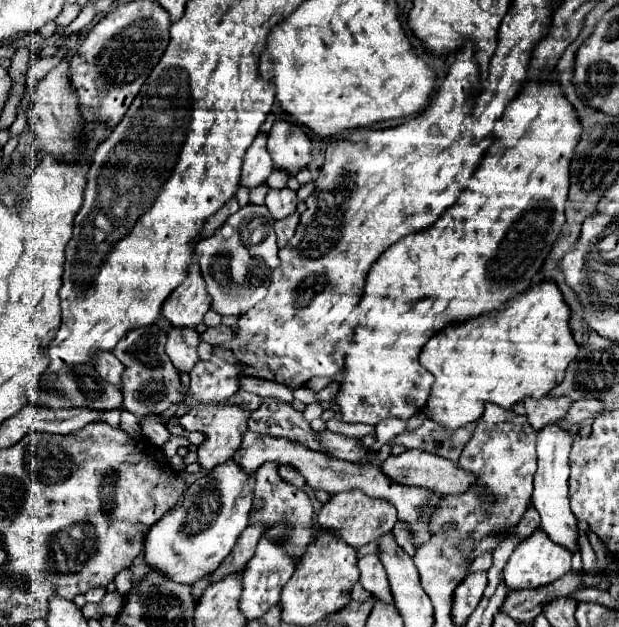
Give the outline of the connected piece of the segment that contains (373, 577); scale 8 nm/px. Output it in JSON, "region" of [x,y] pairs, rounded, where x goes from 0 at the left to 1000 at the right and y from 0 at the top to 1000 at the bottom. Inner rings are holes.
{"region":[[[590,885],[586,892],[580,892],[577,901],[583,911],[580,930],[590,936],[590,943],[596,943],[619,962],[635,962],[635,949],[628,943],[628,923],[612,885]]]}

